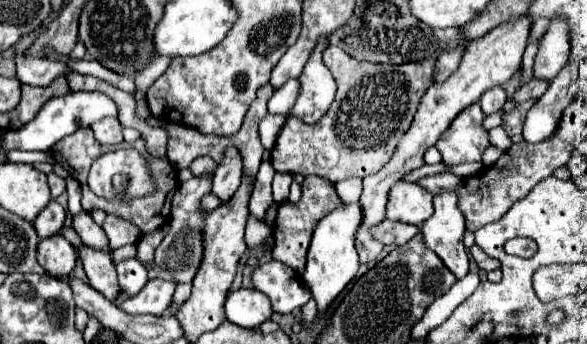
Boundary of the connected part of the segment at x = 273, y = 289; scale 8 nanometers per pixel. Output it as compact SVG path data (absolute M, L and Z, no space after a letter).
M276 260L254 268L252 286L270 298L272 308L278 314L290 314L310 300L310 292L302 286L298 274L290 266Z

